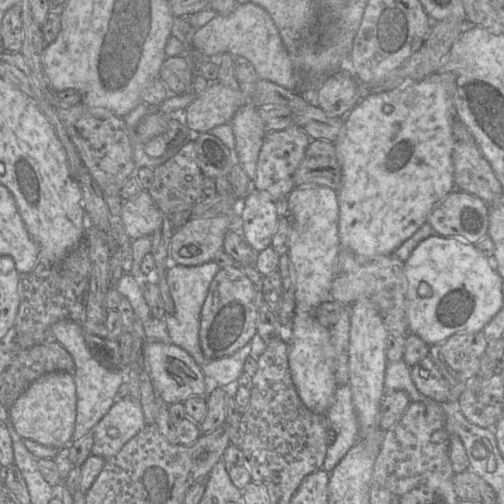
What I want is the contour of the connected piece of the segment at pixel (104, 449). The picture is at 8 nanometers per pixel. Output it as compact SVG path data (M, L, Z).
M130 396L116 400L108 413L91 429L94 438L92 455L101 456L104 459L115 456L145 425L140 402L133 401Z

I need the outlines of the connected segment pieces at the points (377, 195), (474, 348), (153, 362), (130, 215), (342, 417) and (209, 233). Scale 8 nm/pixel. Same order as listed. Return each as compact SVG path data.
M435 72L419 82L403 85L390 91L366 94L344 118L341 132L337 140L332 142L335 146L342 172L341 186L337 192L340 249L348 249L354 254L364 257L392 254L404 241L413 236L427 222L431 212L451 192L452 187L455 186L452 162L452 152L456 143L452 132L455 90L456 77L453 73Z
M456 333L442 343L430 346L429 355L449 385L447 402L458 401L467 383L478 374L480 361L488 345L484 333Z
M146 339L144 358L150 365L154 389L166 404L184 403L191 396L208 396L212 384L193 357L184 349L174 344L147 341Z
M148 190L124 200L121 208L121 218L130 239L152 236L160 226L164 215L159 210Z
M350 384L337 386L332 404L326 412L329 429L336 433L336 440L328 446L322 469L329 474L360 439L360 426L352 402Z
M219 214L212 218L190 219L174 231L168 256L168 269L176 264L197 266L214 261L223 251L230 218Z

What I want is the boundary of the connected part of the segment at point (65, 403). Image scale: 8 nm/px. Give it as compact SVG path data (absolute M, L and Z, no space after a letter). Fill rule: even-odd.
M50 372L34 380L15 401L9 411L10 420L17 434L23 439L30 439L48 447L62 449L72 447L70 440L73 436L76 421L76 384L74 376L67 372Z

